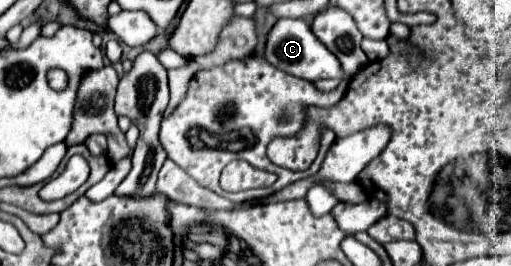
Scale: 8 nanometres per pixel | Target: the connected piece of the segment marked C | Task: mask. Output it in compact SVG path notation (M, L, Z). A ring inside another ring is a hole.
M280 18L268 34L264 58L272 66L276 66L276 68L280 68L280 70L284 70L292 76L304 78L308 82L316 82L316 80L322 80L322 78L346 80L346 74L342 72L342 66L338 64L338 58L326 46L322 46L322 42L318 42L318 38L312 34L310 24L306 20Z

